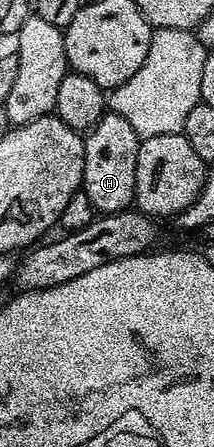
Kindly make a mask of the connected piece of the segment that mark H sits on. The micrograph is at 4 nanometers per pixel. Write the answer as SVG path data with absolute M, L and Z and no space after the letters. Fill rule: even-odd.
M106 111L84 135L82 187L99 214L123 211L135 199L136 166L141 139L123 116Z

